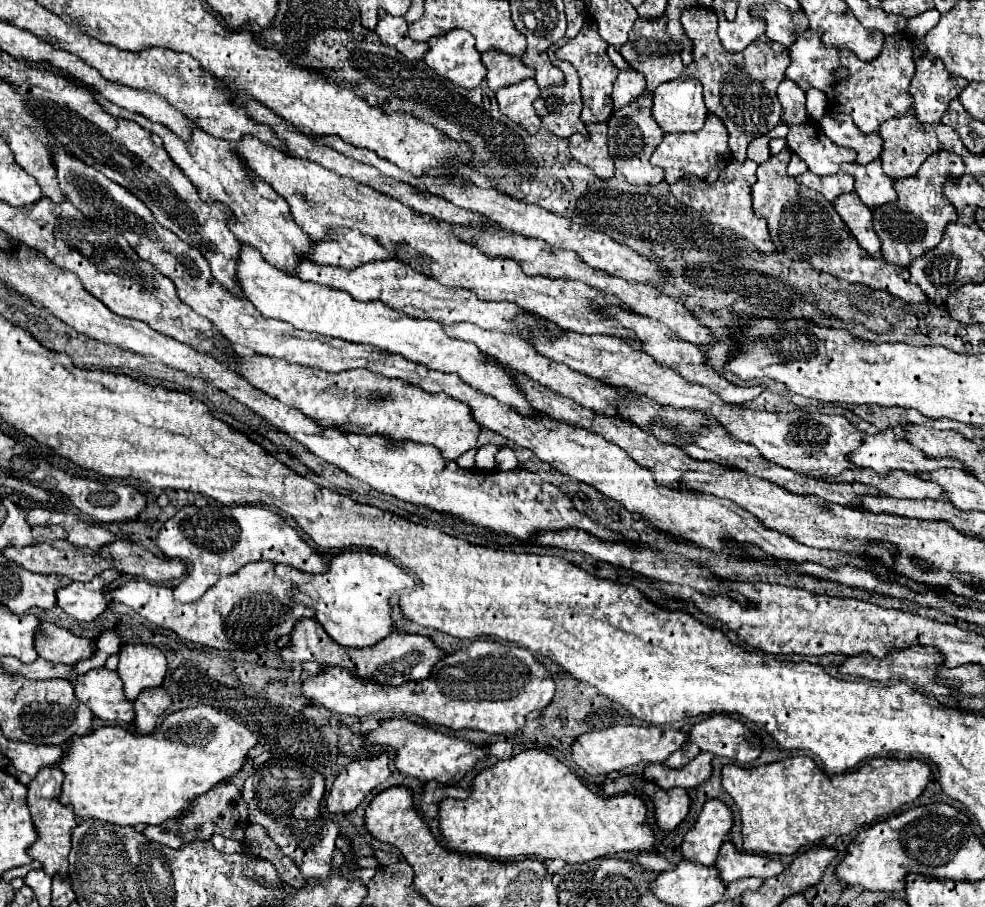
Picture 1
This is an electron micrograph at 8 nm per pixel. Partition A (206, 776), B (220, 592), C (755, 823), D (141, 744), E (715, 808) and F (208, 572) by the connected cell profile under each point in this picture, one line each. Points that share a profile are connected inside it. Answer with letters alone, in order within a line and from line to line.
A D
B
C
E
F

